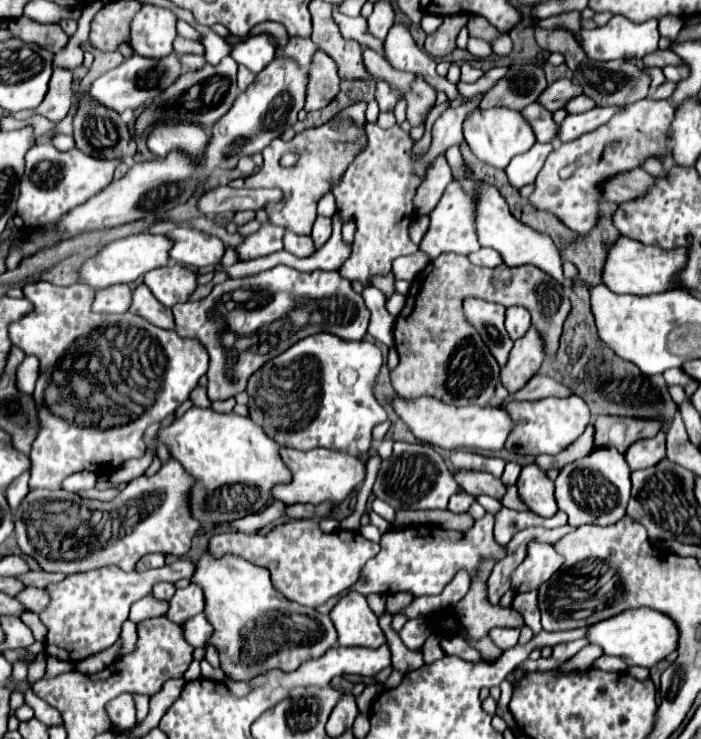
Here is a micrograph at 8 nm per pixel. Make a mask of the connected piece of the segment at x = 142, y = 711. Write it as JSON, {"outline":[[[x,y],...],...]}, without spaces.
{"outline":[[[135,694],[135,706],[137,706],[137,722],[143,722],[149,712],[149,696]]]}

